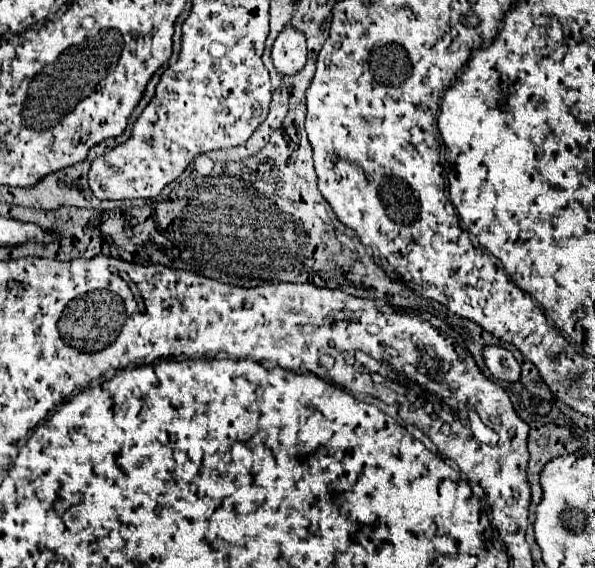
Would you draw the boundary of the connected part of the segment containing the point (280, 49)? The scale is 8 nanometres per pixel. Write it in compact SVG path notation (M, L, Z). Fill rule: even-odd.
M286 26L274 46L272 46L272 60L278 72L282 74L296 74L306 64L306 38L294 26Z

